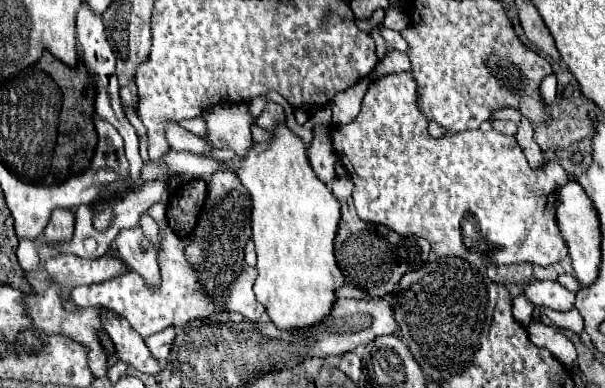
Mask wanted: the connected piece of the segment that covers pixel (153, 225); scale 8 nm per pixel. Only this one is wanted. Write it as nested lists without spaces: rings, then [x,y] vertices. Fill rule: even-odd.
[[[143,214],[141,220],[139,220],[139,226],[143,228],[145,236],[147,236],[147,238],[155,244],[155,248],[157,248],[157,246],[159,246],[159,226],[157,226],[157,222],[155,222],[151,216]]]

